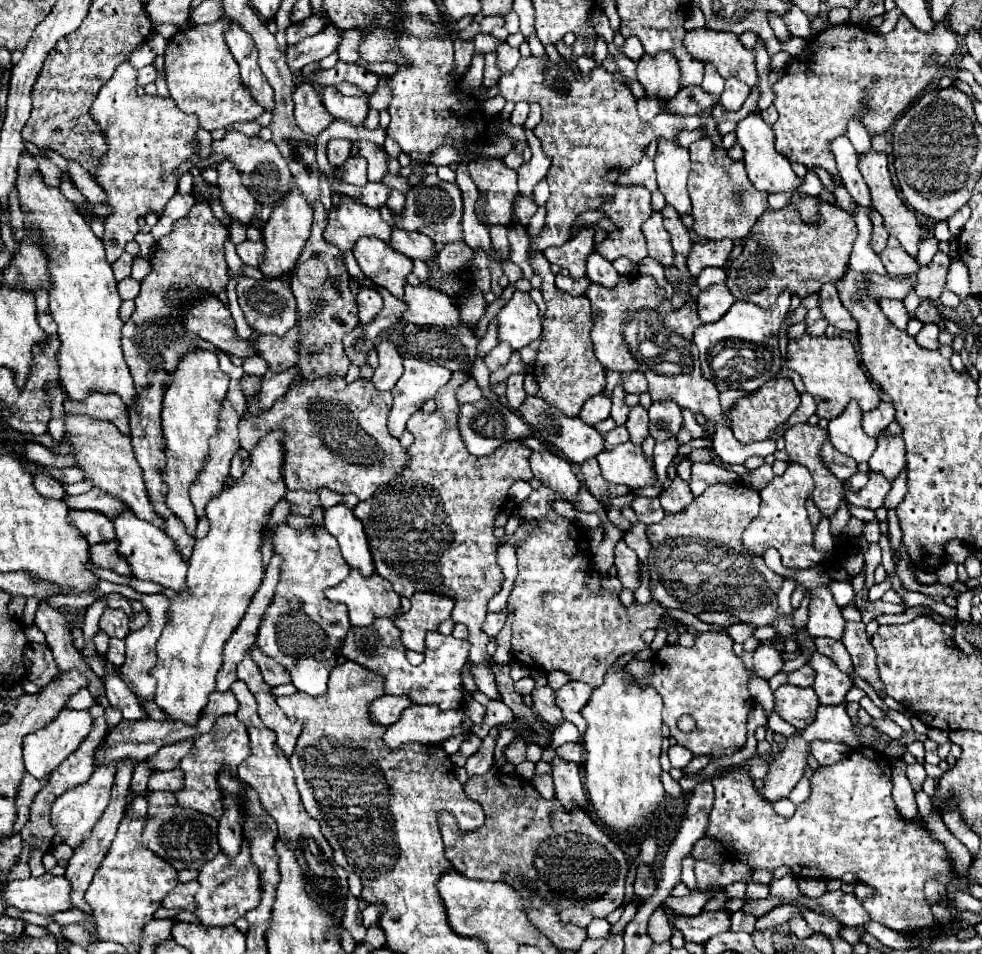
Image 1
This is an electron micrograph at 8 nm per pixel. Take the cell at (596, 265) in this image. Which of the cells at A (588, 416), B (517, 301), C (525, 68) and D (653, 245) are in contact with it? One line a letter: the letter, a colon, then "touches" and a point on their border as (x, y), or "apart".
A: apart
B: apart
C: touches (602, 256)
D: apart

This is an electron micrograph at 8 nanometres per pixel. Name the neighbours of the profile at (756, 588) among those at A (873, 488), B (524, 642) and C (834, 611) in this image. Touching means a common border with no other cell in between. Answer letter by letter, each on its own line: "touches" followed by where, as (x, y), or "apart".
A: apart
B: touches (660, 603)
C: touches (808, 634)

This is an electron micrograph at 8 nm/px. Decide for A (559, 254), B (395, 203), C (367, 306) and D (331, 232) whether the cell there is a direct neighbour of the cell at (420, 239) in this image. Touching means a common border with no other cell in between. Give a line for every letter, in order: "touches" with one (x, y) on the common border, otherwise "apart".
A: apart
B: apart
C: apart
D: touches (390, 234)

